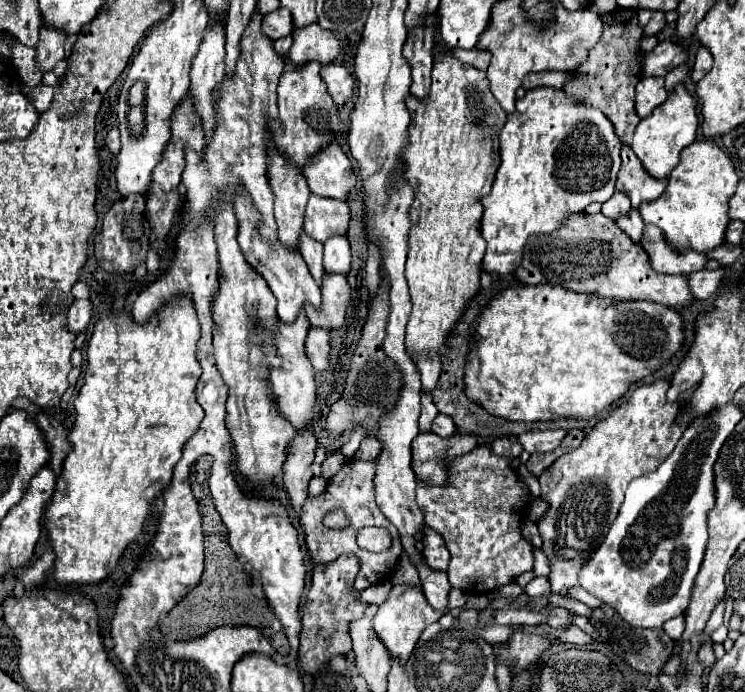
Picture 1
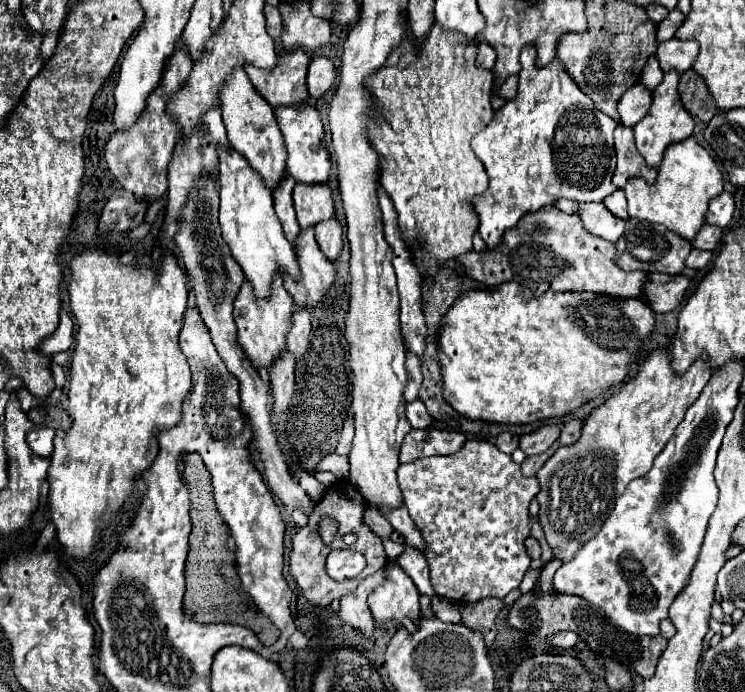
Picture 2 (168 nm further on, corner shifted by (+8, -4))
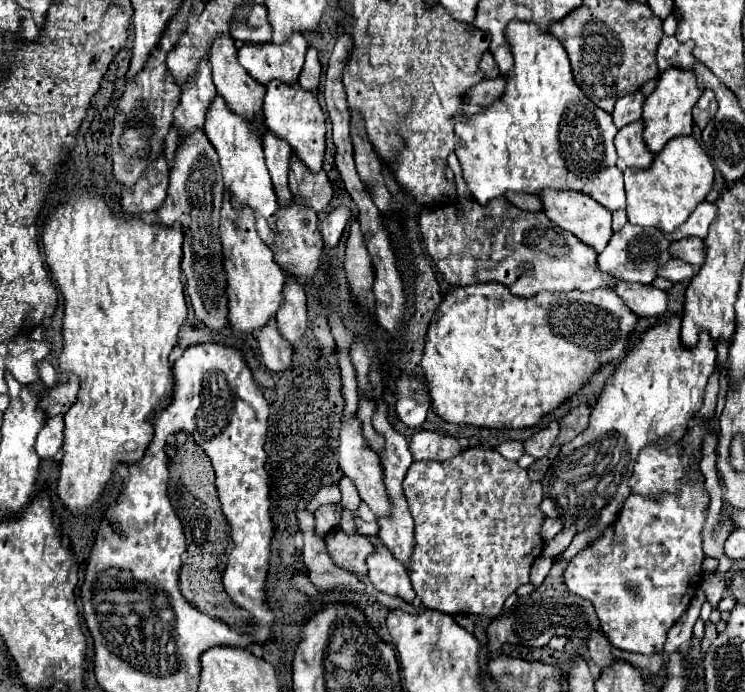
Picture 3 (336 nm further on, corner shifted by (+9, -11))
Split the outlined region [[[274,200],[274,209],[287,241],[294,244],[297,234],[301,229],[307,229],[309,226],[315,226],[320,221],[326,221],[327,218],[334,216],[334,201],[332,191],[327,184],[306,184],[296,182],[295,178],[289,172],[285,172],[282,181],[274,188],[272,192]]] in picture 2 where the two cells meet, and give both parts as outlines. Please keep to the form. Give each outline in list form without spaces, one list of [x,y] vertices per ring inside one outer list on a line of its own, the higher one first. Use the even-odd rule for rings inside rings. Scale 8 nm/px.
[[[285,172],[284,178],[272,192],[274,209],[279,221],[282,223],[285,238],[291,244],[294,244],[297,234],[301,231],[292,198],[295,184],[295,178],[289,172]]]
[[[296,182],[292,192],[297,222],[301,229],[315,226],[334,216],[332,191],[327,184]]]

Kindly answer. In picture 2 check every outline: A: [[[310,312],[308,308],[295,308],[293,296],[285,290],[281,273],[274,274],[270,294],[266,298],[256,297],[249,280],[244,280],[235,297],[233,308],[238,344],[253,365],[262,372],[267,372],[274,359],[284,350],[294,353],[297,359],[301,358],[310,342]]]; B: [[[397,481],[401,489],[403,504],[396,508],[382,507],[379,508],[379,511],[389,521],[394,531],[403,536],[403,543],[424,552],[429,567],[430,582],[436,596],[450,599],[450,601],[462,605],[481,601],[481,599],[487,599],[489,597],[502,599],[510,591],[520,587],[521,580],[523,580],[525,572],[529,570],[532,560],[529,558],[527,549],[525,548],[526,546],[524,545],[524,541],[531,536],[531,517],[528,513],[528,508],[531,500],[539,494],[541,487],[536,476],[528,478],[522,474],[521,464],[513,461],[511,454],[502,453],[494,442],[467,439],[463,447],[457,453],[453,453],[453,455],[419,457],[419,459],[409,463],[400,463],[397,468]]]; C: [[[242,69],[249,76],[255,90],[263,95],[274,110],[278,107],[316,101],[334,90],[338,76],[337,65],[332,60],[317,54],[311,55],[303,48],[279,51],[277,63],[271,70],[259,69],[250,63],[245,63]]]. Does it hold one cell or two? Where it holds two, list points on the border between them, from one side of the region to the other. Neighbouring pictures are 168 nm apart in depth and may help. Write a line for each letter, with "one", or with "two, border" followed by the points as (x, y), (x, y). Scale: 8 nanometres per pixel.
A: two, border (295, 308), (290, 315), (291, 323), (284, 336), (286, 349)
B: two, border (403, 503), (410, 518), (418, 528), (419, 536), (425, 546), (424, 551)
C: two, border (311, 55), (305, 80), (306, 91), (311, 99)

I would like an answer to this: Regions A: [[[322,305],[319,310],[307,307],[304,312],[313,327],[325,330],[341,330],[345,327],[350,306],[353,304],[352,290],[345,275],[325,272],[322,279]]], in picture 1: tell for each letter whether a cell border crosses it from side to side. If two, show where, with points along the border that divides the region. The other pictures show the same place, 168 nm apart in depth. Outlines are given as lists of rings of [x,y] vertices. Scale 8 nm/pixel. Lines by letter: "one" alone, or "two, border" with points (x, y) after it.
A: one

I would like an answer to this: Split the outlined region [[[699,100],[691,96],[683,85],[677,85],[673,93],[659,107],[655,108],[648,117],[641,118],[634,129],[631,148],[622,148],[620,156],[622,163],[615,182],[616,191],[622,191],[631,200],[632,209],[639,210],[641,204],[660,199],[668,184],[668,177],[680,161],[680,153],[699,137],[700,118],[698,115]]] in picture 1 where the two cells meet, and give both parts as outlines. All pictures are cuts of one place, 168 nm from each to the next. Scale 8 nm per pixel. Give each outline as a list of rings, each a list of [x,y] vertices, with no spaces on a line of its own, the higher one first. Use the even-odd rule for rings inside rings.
[[[677,85],[673,93],[648,117],[641,118],[634,129],[631,150],[641,161],[645,172],[657,180],[668,180],[680,161],[680,153],[699,137],[700,118],[698,115],[699,100],[691,96],[683,85]]]
[[[623,147],[620,156],[622,163],[617,174],[615,189],[629,197],[632,209],[639,210],[641,204],[660,199],[668,180],[657,180],[649,176],[631,148]]]

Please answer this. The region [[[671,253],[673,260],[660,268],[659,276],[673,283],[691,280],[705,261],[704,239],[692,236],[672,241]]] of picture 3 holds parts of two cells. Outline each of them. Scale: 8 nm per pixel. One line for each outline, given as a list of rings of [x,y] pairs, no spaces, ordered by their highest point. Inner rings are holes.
[[[692,236],[672,241],[671,253],[674,258],[692,264],[697,270],[705,261],[706,249],[704,239]]]
[[[673,258],[673,260],[669,260],[667,264],[664,264],[663,268],[660,268],[659,276],[676,283],[688,279],[691,280],[691,278],[695,276],[695,273],[695,266],[688,264],[688,262],[684,262],[684,260]]]

